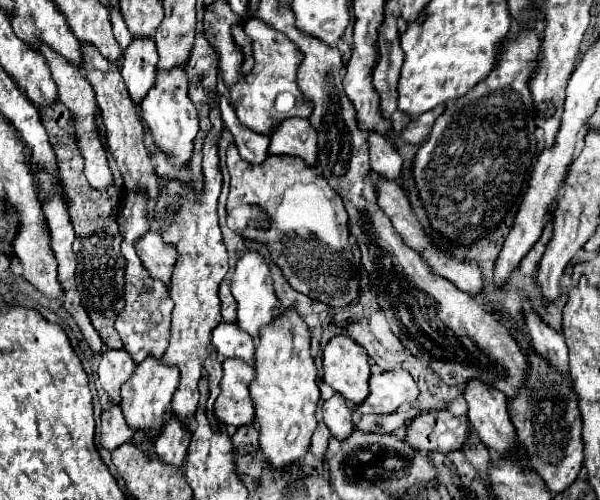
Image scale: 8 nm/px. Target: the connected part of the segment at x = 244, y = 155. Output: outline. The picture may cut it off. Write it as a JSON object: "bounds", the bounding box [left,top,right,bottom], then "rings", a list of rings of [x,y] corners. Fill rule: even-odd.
{"bounds":[218,95,360,307],"rings":[[[224,95],[218,97],[220,115],[226,129],[234,135],[234,143],[228,145],[228,171],[230,171],[230,193],[228,193],[228,227],[242,235],[248,241],[256,241],[268,247],[272,261],[280,267],[282,275],[290,283],[292,289],[308,295],[314,301],[322,301],[330,307],[344,307],[358,299],[358,281],[360,281],[360,251],[350,243],[348,235],[348,215],[344,207],[340,207],[338,195],[328,187],[328,181],[320,177],[320,173],[306,165],[300,157],[290,155],[268,155],[268,135],[260,135],[248,127],[244,127],[232,105]]]}

